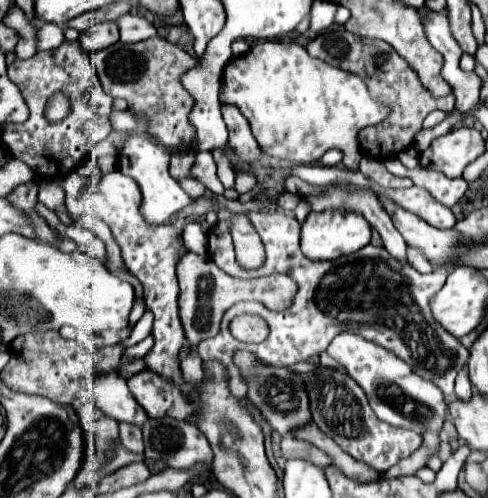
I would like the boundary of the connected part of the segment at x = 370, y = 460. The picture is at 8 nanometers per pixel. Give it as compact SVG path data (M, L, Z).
M319 366L313 374L313 378L307 378L307 392L311 400L311 414L313 422L325 432L329 438L333 438L347 454L351 454L355 460L365 462L367 466L375 468L377 472L385 472L391 466L395 466L399 460L413 454L423 438L415 432L393 428L373 416L373 410L369 408L365 392L361 392L361 386L349 378L343 372Z

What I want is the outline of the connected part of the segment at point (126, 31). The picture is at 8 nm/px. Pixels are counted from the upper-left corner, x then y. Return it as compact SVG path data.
M125 14L125 16L117 18L117 26L119 26L121 42L147 40L147 38L151 38L153 34L157 34L157 30L153 28L153 24L151 24L151 22L147 22L143 16Z

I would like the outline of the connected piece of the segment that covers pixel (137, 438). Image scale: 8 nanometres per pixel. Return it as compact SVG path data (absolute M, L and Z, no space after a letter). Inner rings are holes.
M121 422L119 430L121 430L121 442L125 444L125 448L129 448L131 452L143 452L143 434L137 424Z

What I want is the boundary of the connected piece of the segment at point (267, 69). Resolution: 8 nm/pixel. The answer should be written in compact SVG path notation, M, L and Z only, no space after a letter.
M273 40L259 42L247 54L233 56L229 60L223 70L223 90L219 100L223 106L237 106L237 110L247 118L251 132L265 154L289 160L293 164L315 164L329 148L337 148L343 152L342 163L353 172L359 170L361 160L357 132L365 126L379 124L389 114L389 108L377 104L377 100L369 96L369 90L365 88L365 82L361 82L359 76L323 64L323 60L309 56L305 48L297 42Z

